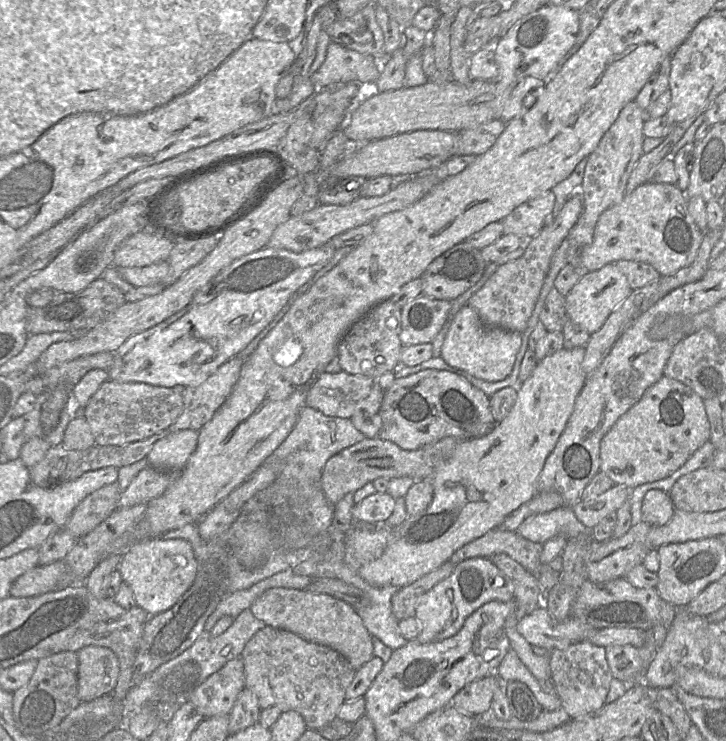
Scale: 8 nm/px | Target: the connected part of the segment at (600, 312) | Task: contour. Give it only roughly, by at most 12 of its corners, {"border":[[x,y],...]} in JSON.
{"border":[[615,263],[582,272],[567,318],[591,335],[630,294]]}

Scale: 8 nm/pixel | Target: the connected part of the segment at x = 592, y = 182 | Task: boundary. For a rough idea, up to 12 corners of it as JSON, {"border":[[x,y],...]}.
{"border":[[629,102],[588,156],[568,264],[626,194],[647,113]]}

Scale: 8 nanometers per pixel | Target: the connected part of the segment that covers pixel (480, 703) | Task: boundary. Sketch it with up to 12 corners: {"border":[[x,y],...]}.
{"border":[[496,673],[465,685],[451,705],[480,715],[491,708]]}

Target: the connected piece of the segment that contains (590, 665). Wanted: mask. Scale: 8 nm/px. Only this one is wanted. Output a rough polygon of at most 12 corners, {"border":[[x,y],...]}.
{"border":[[605,647],[551,651],[561,708],[574,719],[604,706],[613,679]]}

